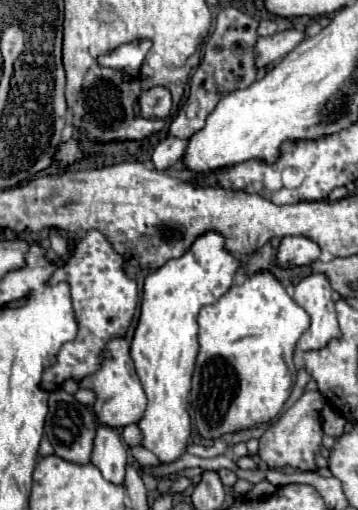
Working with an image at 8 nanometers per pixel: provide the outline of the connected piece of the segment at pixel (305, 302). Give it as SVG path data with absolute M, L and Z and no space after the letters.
M310 274L306 278L302 278L296 284L296 292L294 292L294 302L298 306L302 306L308 316L310 316L310 328L300 336L296 348L302 352L310 352L310 350L320 350L326 348L332 340L340 338L340 326L336 320L336 310L334 310L334 300L332 300L332 286L328 284L328 276L324 274Z

